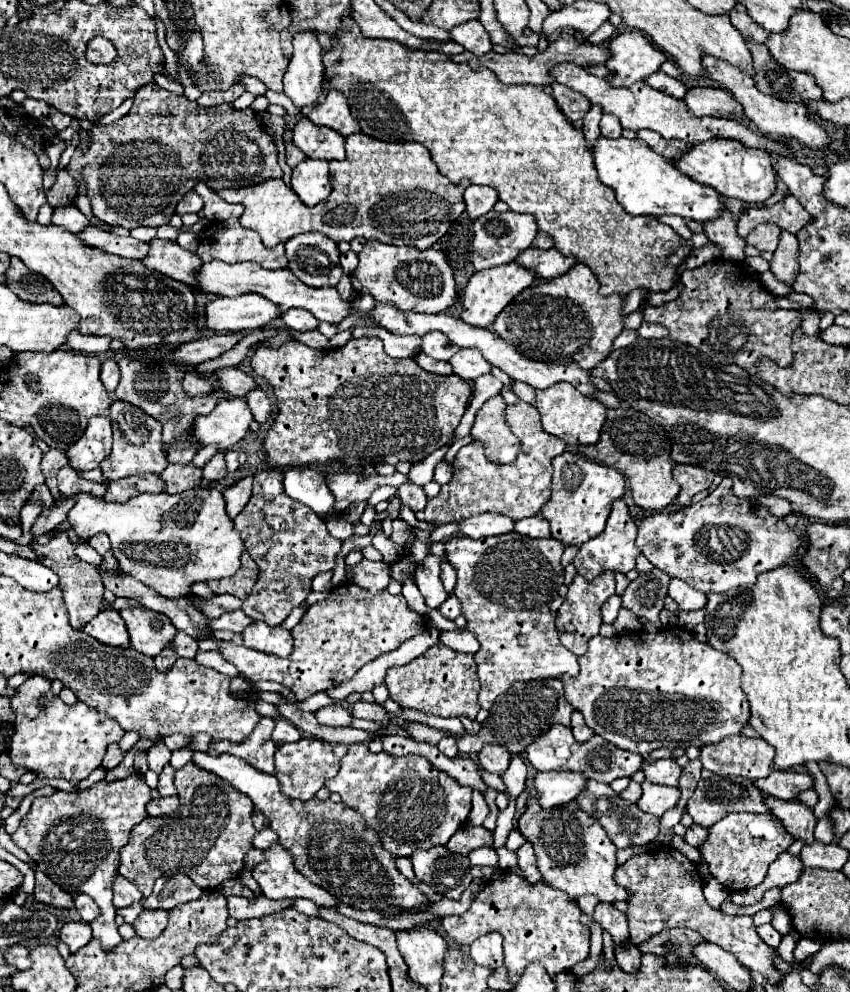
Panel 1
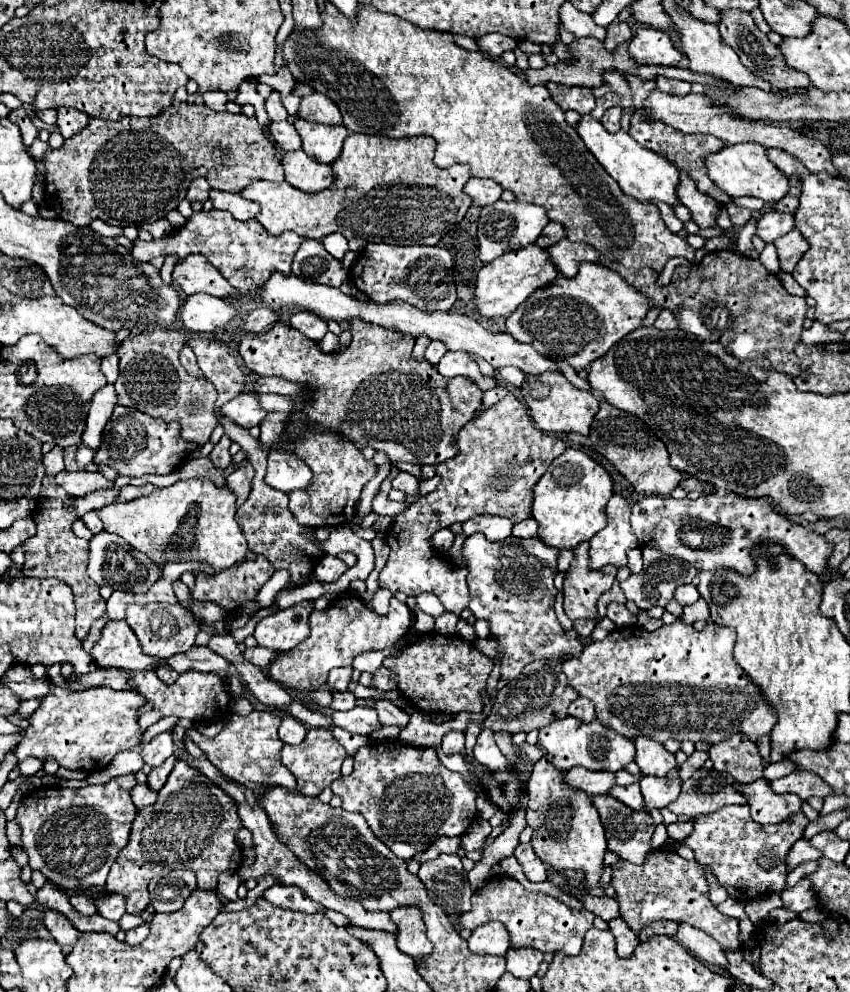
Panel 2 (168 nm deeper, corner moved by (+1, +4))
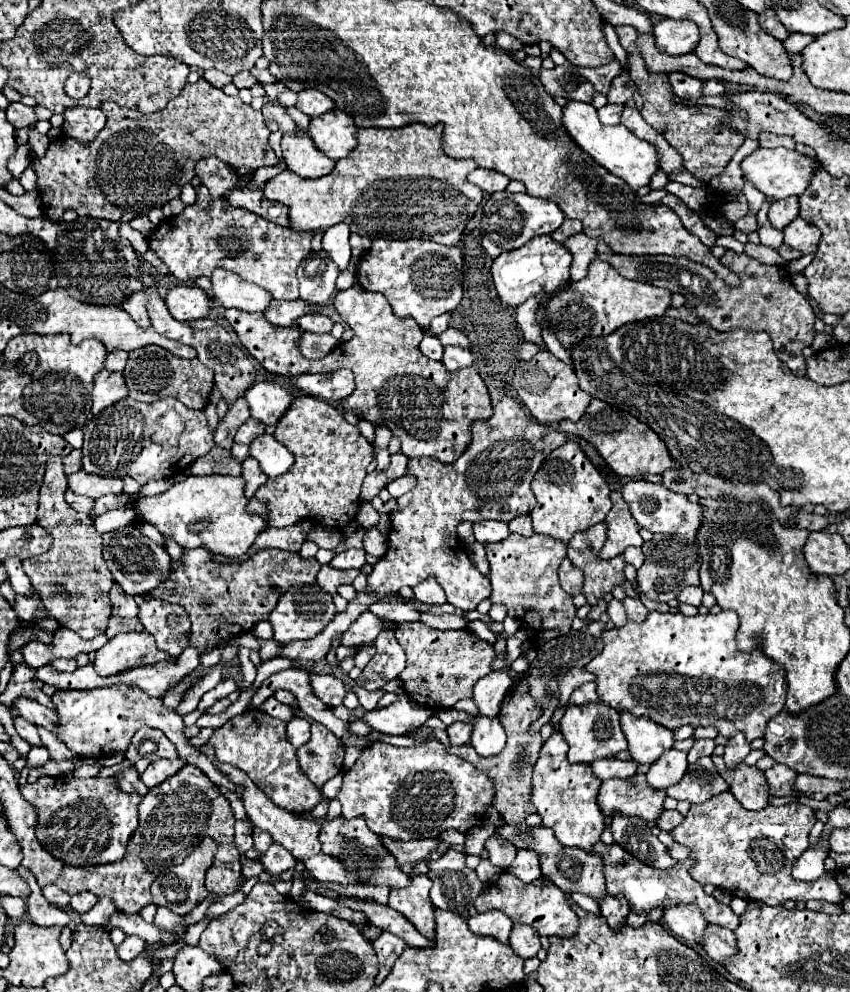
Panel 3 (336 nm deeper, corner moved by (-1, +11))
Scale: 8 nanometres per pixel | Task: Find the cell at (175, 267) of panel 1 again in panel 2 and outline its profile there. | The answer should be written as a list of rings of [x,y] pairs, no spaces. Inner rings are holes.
[[[197,254],[187,256],[175,264],[173,282],[179,284],[185,294],[205,292],[217,298],[235,296],[235,288],[217,272],[217,268],[213,268],[213,264]]]

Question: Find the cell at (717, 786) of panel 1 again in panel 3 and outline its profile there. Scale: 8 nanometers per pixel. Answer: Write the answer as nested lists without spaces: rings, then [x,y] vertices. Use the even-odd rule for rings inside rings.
[[[703,757],[697,763],[689,765],[683,779],[677,785],[671,785],[671,789],[667,789],[667,795],[677,801],[705,803],[713,795],[719,795],[727,789],[729,785],[717,773],[711,757]]]

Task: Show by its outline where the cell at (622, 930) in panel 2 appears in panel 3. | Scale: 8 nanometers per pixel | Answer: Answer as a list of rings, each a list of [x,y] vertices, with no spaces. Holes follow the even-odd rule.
[[[607,895],[607,897],[603,897],[603,901],[597,901],[597,903],[601,909],[601,915],[607,919],[611,929],[619,929],[629,913],[627,899],[619,897],[619,895]]]

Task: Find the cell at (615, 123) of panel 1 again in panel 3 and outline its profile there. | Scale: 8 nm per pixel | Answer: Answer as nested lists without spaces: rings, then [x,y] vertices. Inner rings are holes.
[[[607,103],[597,113],[599,113],[599,119],[601,119],[603,125],[619,125],[621,111],[623,111],[623,105],[611,105],[611,103]]]

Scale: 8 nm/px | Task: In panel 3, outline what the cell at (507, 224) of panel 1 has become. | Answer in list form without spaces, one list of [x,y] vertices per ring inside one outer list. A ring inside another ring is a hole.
[[[499,191],[493,193],[491,199],[483,207],[483,219],[481,219],[481,245],[489,257],[499,257],[503,251],[513,251],[525,245],[531,237],[553,233],[561,227],[565,221],[565,215],[557,209],[557,205],[549,199],[535,199],[529,193],[509,193]]]

